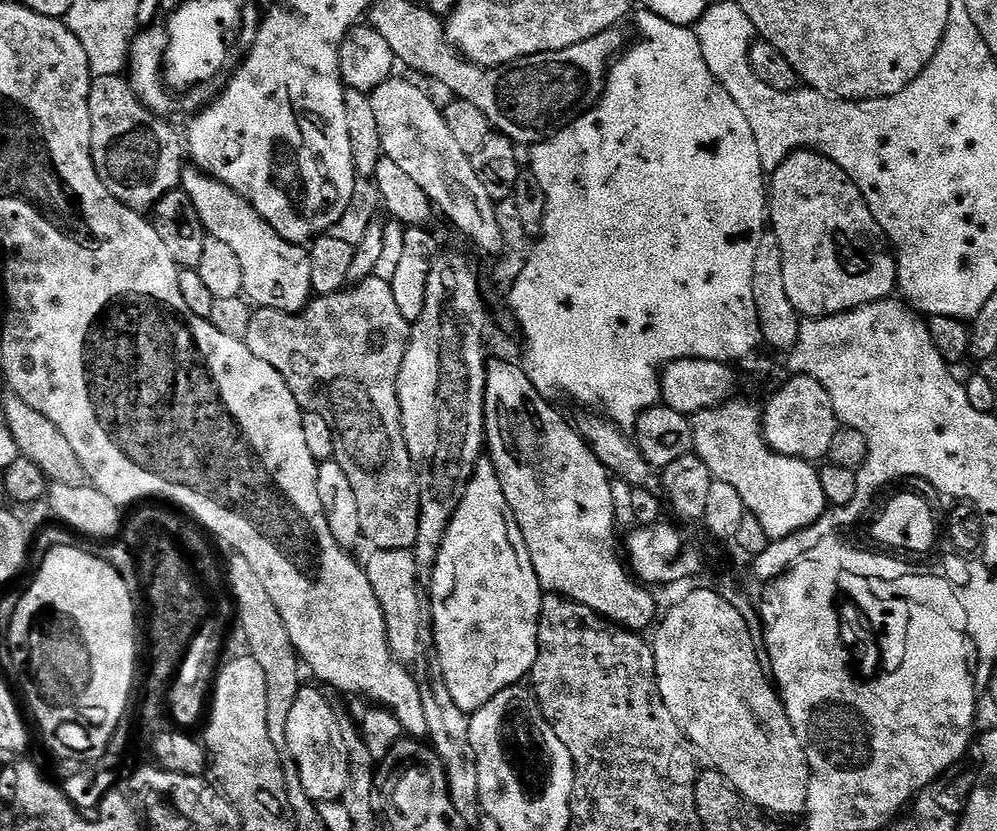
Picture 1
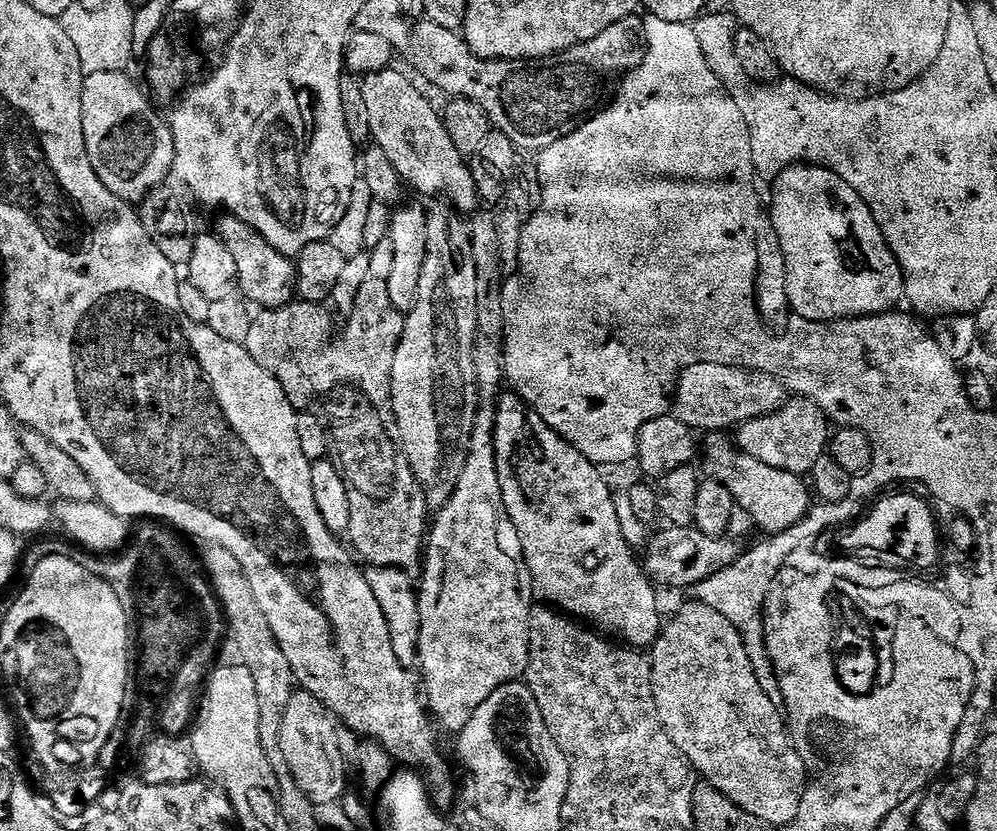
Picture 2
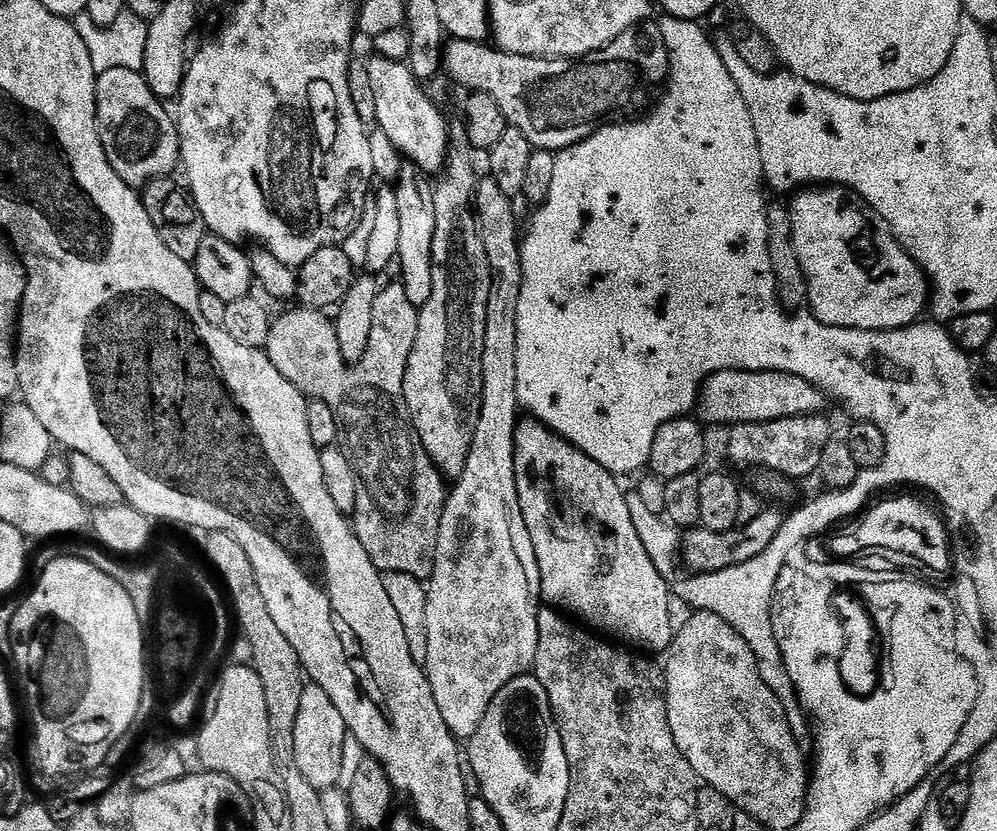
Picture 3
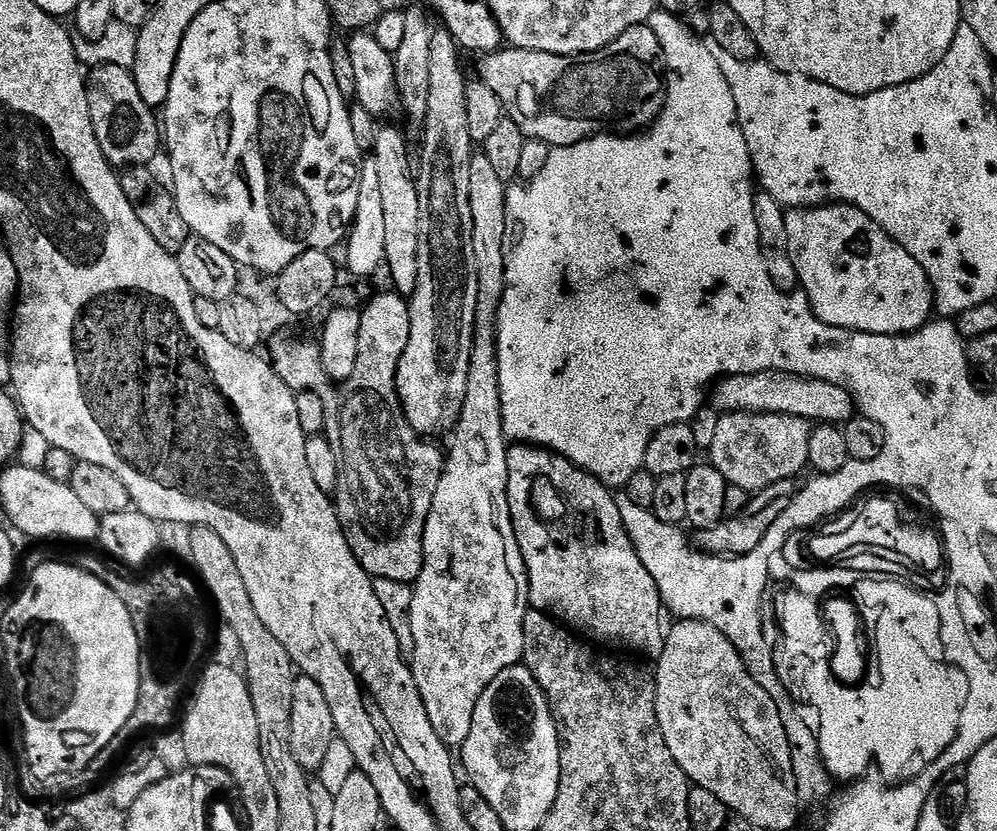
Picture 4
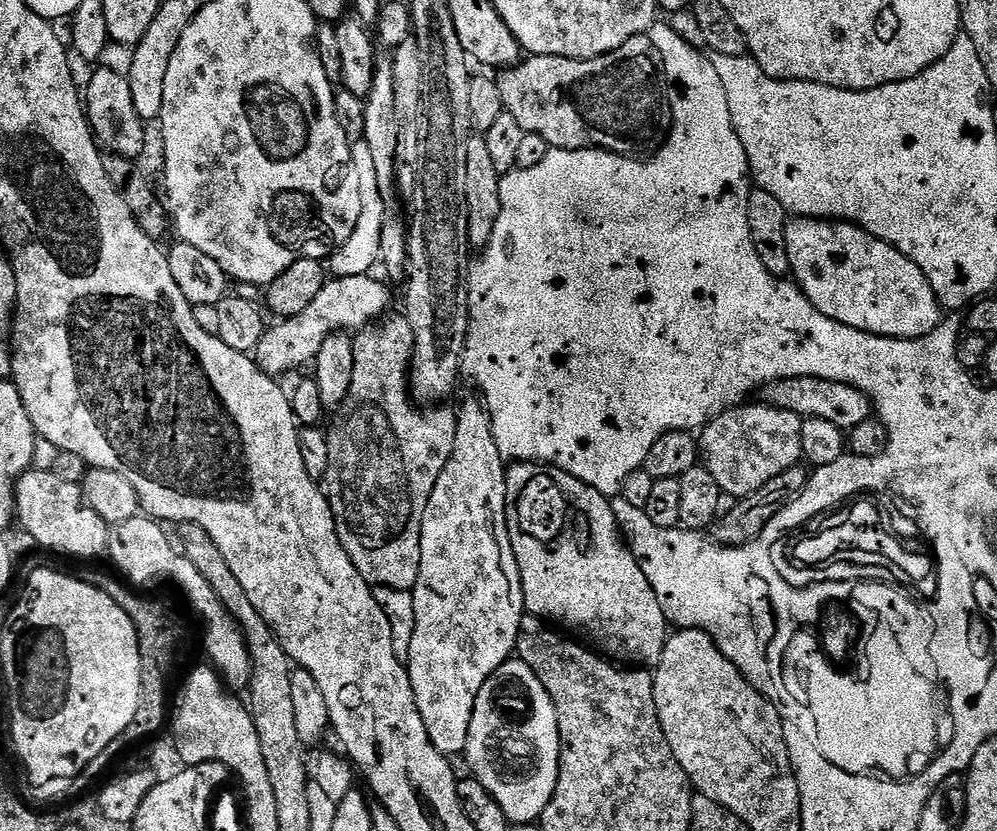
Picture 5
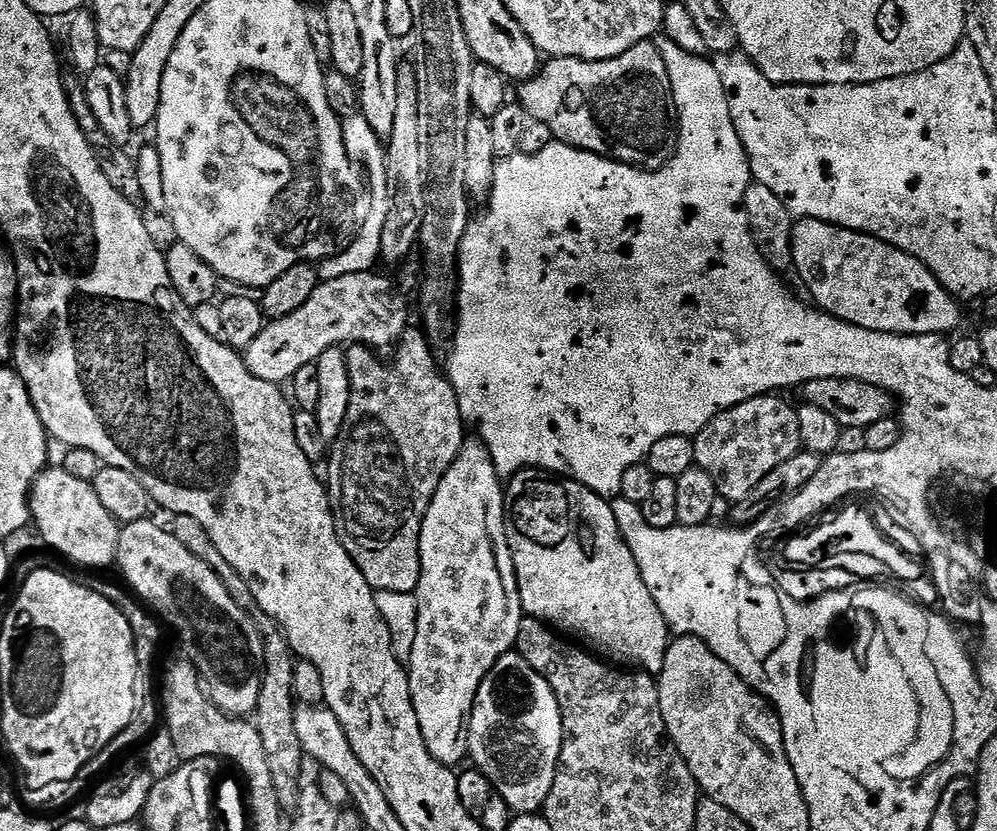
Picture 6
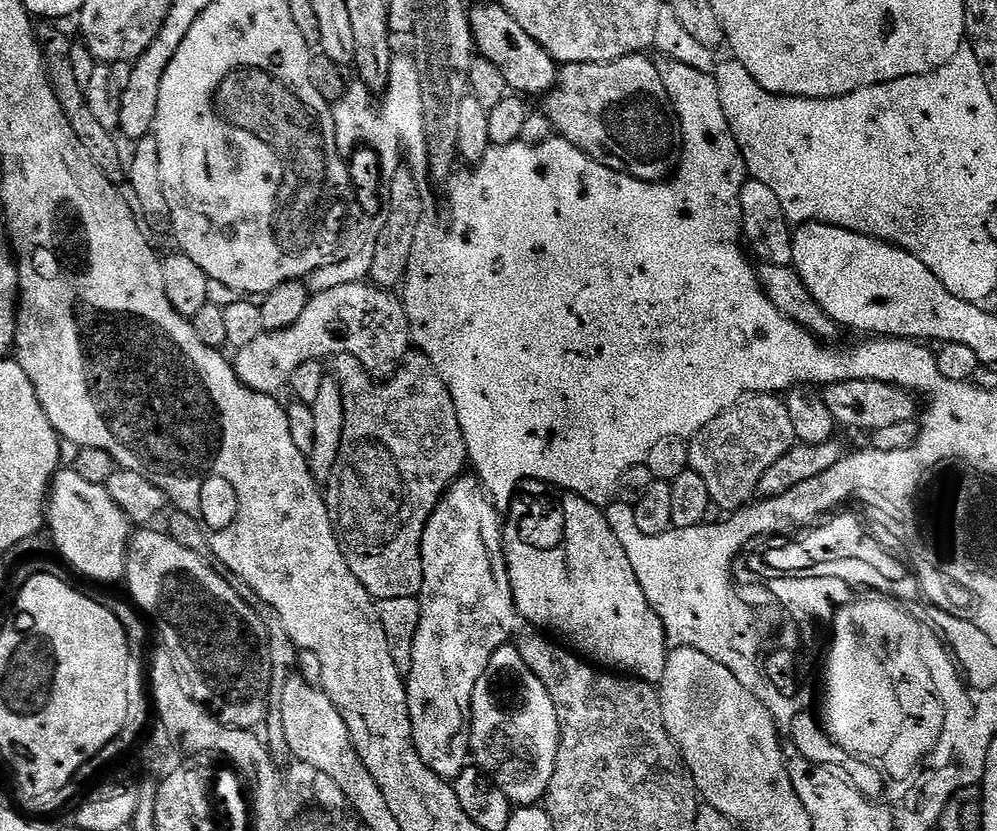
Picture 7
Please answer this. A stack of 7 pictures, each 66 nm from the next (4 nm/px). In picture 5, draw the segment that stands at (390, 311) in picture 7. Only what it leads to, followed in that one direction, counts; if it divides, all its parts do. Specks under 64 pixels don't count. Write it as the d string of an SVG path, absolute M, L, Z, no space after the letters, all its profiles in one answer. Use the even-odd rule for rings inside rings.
M369 274L358 277L340 277L329 279L325 283L324 289L302 310L302 314L289 316L281 319L280 324L276 324L265 331L264 337L261 338L259 346L256 347L254 359L259 364L261 370L273 378L280 378L283 372L292 372L295 368L300 368L303 364L311 365L315 361L318 350L322 350L322 342L334 334L344 334L349 330L361 330L367 328L377 318L383 317L388 311L388 288L380 280L375 280L375 275Z

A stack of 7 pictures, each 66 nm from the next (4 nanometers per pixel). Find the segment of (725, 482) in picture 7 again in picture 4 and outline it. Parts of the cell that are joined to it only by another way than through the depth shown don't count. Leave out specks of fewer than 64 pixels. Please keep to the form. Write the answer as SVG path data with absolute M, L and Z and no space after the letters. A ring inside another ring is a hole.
M746 412L724 414L719 419L712 432L710 463L733 489L741 488L747 494L755 494L772 484L799 477L799 472L809 467L813 429L809 421L793 416L757 416Z

